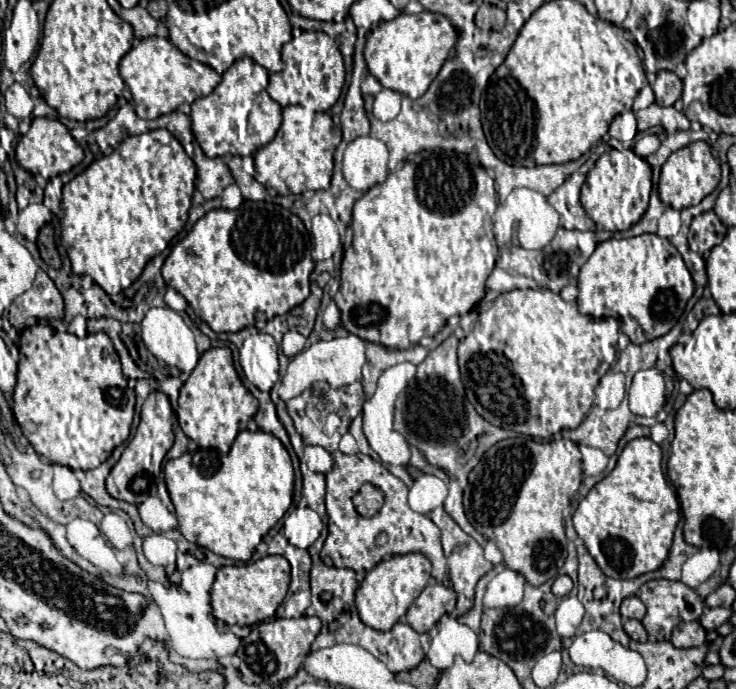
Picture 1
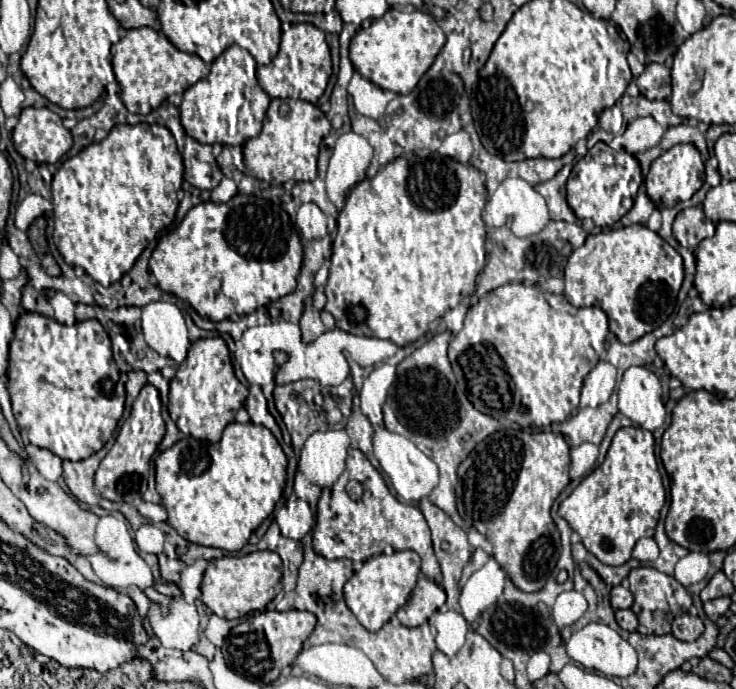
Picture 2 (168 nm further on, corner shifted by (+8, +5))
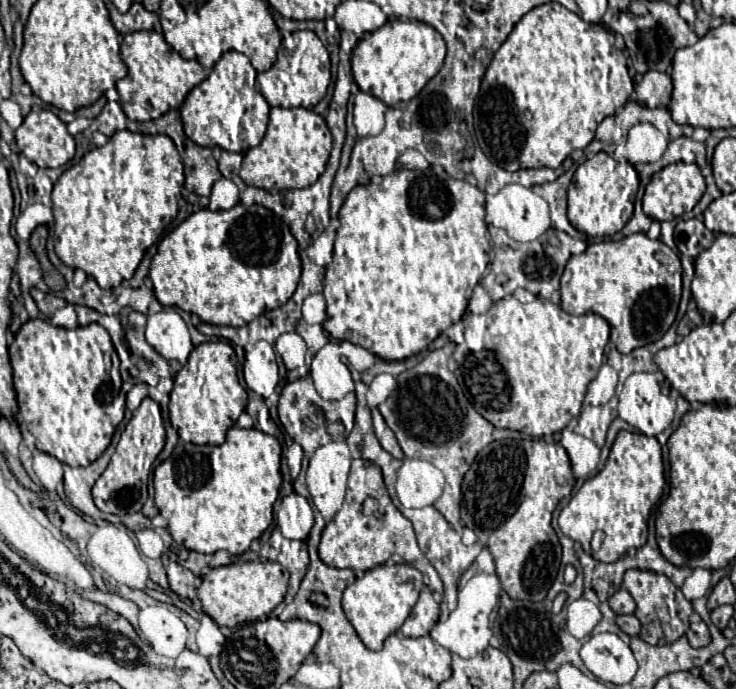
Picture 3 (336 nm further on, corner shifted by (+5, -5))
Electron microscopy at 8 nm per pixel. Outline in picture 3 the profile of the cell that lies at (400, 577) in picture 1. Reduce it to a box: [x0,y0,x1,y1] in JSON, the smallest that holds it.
[343,564,423,650]

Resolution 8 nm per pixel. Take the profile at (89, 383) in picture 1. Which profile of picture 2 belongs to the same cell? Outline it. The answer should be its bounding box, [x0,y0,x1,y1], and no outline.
[8,312,126,462]

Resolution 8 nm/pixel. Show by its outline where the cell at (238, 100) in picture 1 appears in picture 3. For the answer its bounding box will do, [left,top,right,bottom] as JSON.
[181,50,269,152]

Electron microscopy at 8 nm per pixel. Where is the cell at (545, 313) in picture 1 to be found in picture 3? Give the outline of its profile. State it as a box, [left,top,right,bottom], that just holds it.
[465,289,609,438]

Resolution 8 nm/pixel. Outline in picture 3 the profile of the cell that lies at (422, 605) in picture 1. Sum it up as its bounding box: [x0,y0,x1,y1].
[401,590,439,638]

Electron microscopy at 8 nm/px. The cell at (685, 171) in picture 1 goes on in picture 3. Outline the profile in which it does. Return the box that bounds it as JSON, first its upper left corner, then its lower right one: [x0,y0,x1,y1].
[643,162,705,220]

